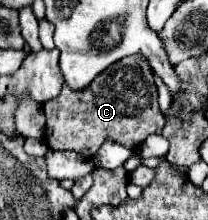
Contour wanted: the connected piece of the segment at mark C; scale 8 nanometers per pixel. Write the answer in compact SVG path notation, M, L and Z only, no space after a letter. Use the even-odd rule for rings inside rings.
M142 54L114 62L84 90L70 90L64 84L60 96L44 104L44 114L46 124L50 120L50 132L44 128L46 144L54 150L74 150L84 158L92 158L106 138L136 150L150 134L162 132L164 128L154 72Z

